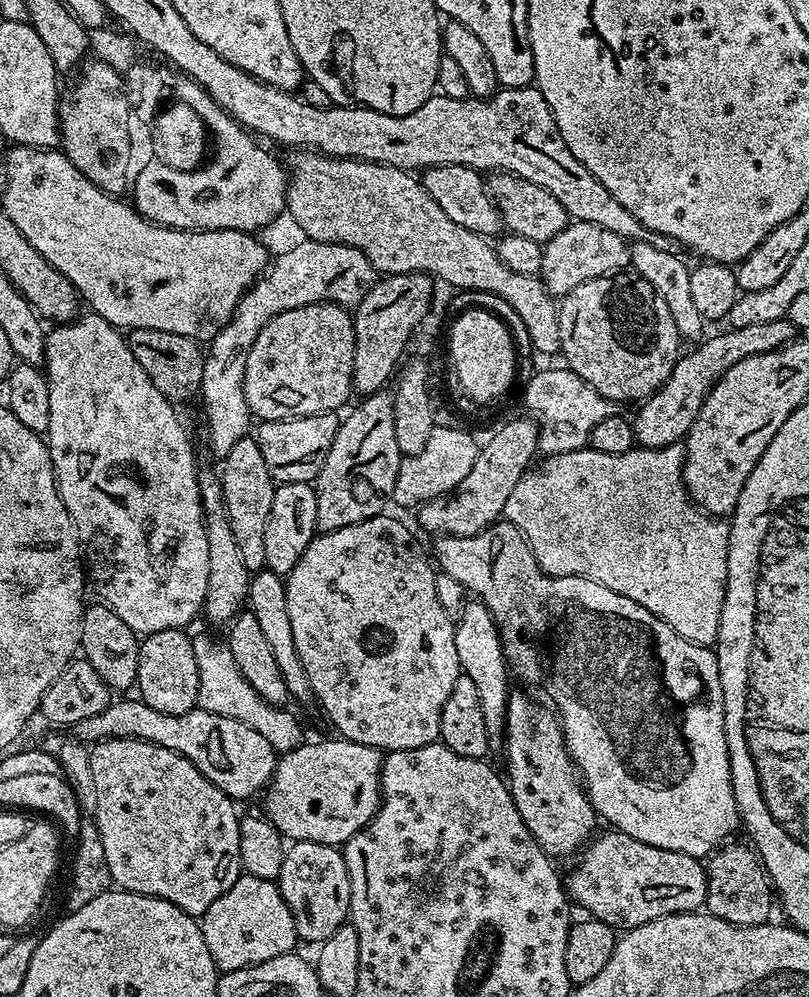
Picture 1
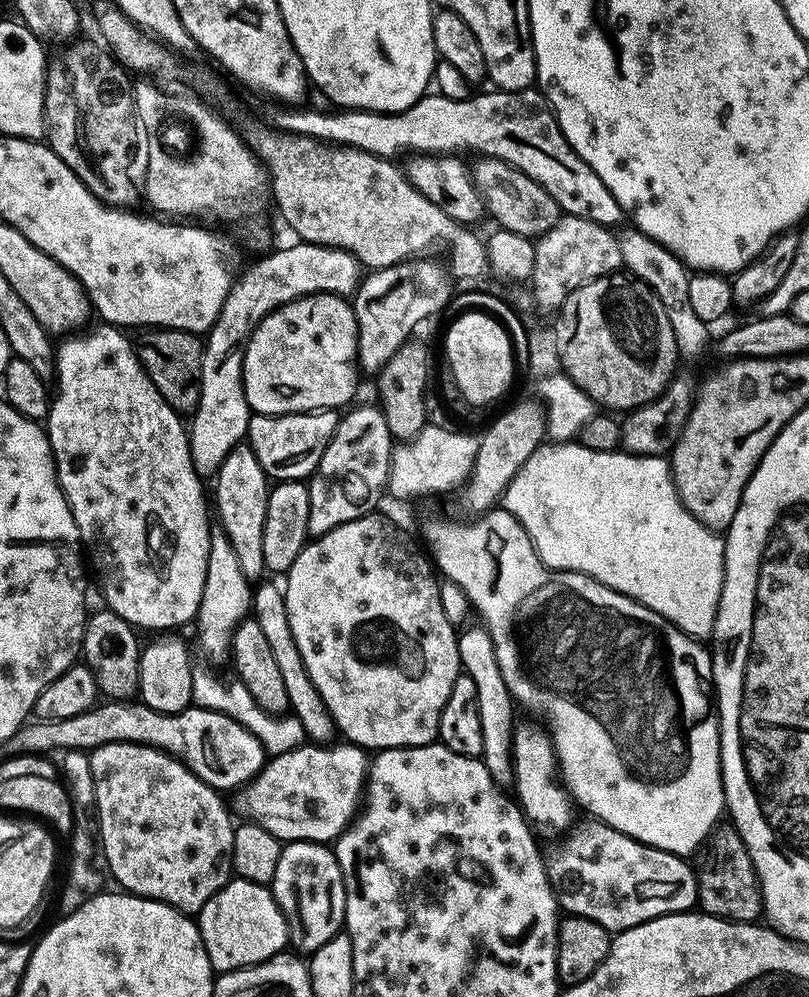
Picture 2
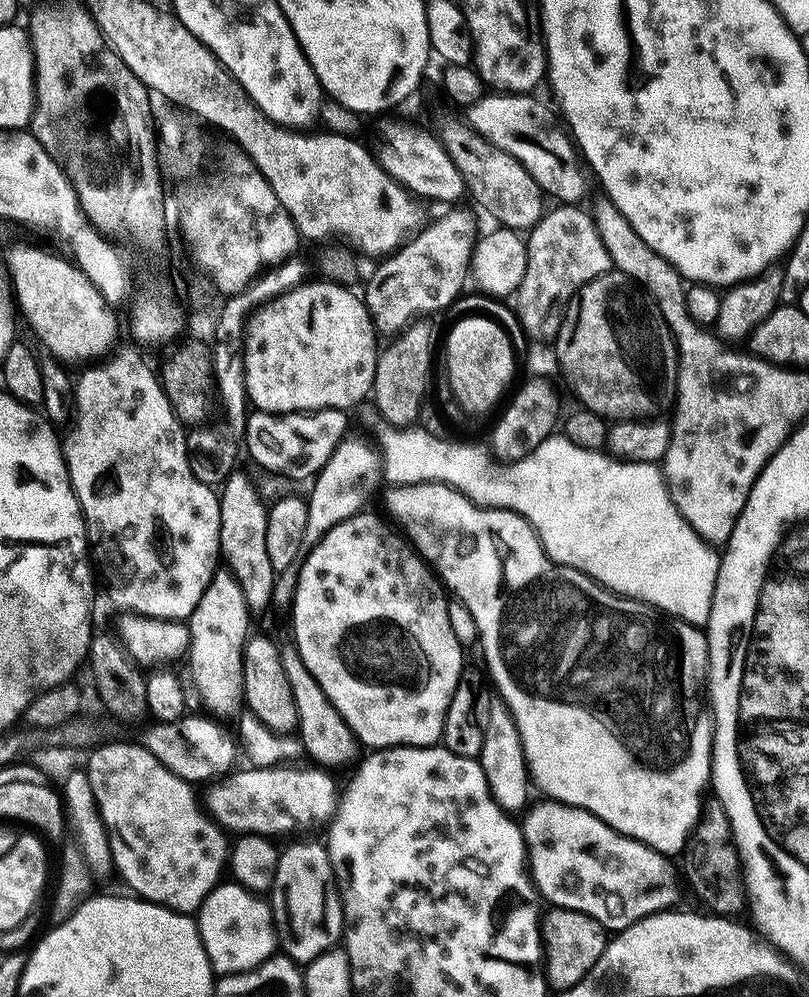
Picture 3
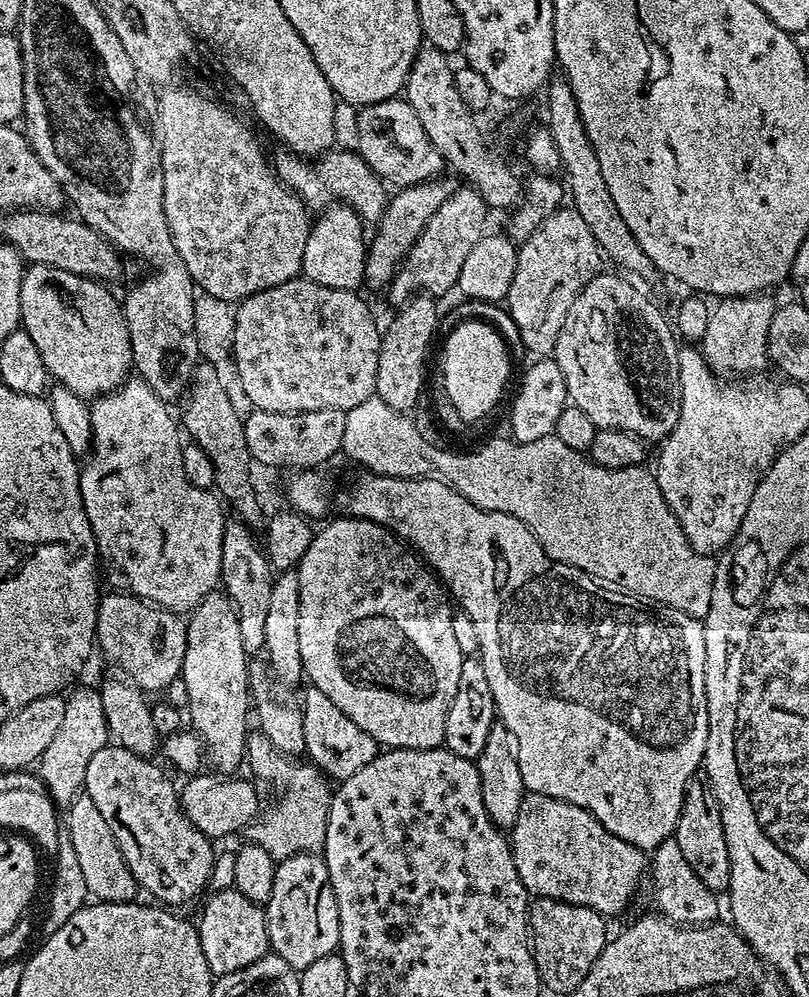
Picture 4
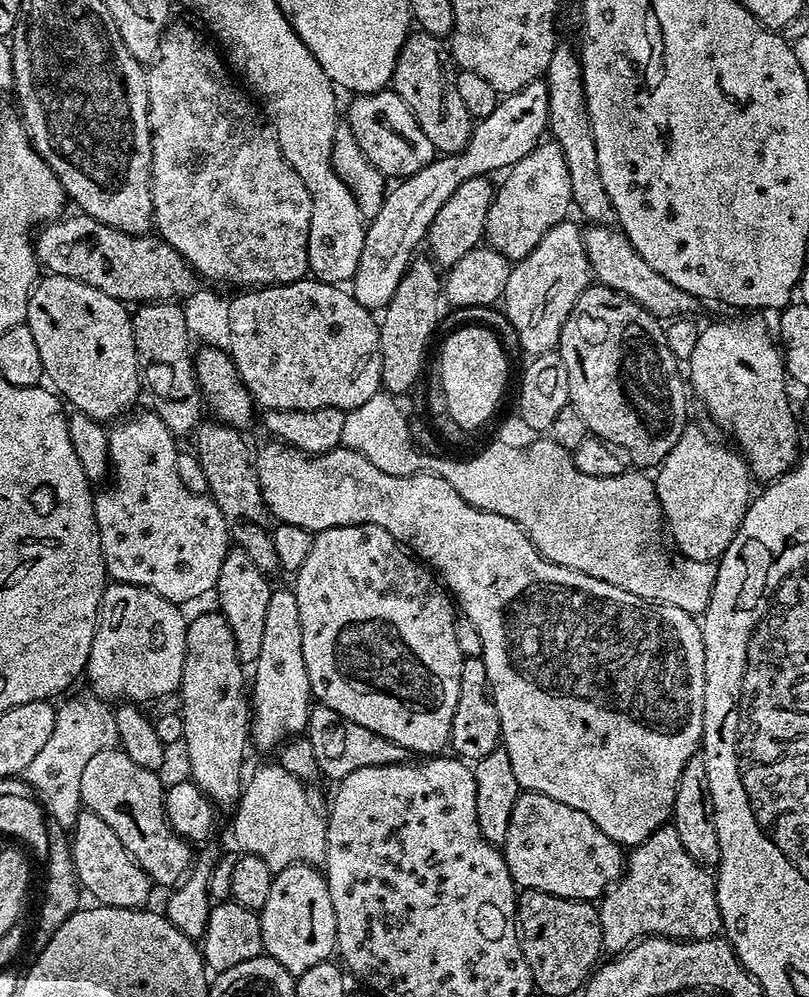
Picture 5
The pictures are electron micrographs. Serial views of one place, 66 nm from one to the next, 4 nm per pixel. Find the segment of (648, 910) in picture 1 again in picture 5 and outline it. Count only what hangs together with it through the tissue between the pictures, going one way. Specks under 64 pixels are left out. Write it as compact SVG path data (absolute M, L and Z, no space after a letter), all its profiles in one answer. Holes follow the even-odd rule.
M521 791L520 796L516 799L516 805L514 806L512 817L508 823L508 833L504 839L502 851L504 853L504 861L508 867L508 873L512 875L512 880L515 882L517 889L545 892L546 894L554 894L558 898L566 898L567 900L599 901L600 897L612 887L613 883L620 879L622 871L621 845L617 844L615 840L610 839L606 834L602 834L602 830L598 830L598 826L582 810L574 810L574 806L566 806L562 802L558 802L554 798L550 798L541 792Z

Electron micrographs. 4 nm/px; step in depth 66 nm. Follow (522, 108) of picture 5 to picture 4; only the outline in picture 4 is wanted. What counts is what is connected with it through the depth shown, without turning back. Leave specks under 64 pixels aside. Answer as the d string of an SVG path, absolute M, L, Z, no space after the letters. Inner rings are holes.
M437 178L434 180L424 180L421 184L411 184L409 188L401 188L389 199L384 207L384 213L380 215L378 223L375 225L376 237L371 237L370 247L366 252L366 263L364 265L364 278L367 287L376 288L387 285L395 276L397 268L401 267L402 261L414 246L418 234L430 222L434 210L450 198L450 194L456 191L458 184L455 179L444 180Z

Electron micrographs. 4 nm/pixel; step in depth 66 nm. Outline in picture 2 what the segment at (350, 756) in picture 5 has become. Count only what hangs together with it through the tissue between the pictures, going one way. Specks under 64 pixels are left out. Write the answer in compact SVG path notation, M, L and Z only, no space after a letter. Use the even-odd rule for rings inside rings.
M266 584L262 588L255 589L254 619L258 622L258 626L262 626L262 634L266 634L266 642L270 642L270 650L274 650L274 659L277 660L278 670L282 673L282 682L286 682L286 696L291 715L295 716L298 722L302 722L305 737L313 745L331 745L332 735L337 735L338 729L333 723L328 708L322 702L314 682L310 682L306 662L302 662L298 642L294 642L294 634L290 630L288 611L280 584Z

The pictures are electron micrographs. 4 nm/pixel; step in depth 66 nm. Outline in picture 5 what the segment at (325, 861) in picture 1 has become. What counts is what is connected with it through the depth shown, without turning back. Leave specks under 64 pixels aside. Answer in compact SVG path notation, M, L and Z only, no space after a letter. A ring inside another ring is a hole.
M303 862L285 864L273 875L270 898L259 913L264 952L292 975L301 976L336 952L334 902L330 902L327 879L319 867Z

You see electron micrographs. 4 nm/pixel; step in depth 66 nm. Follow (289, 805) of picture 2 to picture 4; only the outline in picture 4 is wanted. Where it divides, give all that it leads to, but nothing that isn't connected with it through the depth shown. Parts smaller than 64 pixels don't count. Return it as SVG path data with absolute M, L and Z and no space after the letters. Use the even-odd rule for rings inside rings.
M192 774L187 777L188 780L179 789L180 806L184 810L184 814L189 822L193 824L202 834L206 834L208 839L213 842L219 842L223 836L228 836L231 832L247 829L259 817L262 811L262 803L260 804L260 796L256 793L257 785L251 779L248 780L232 780L236 778L221 778L216 774L208 774L212 776L204 776L205 774Z

